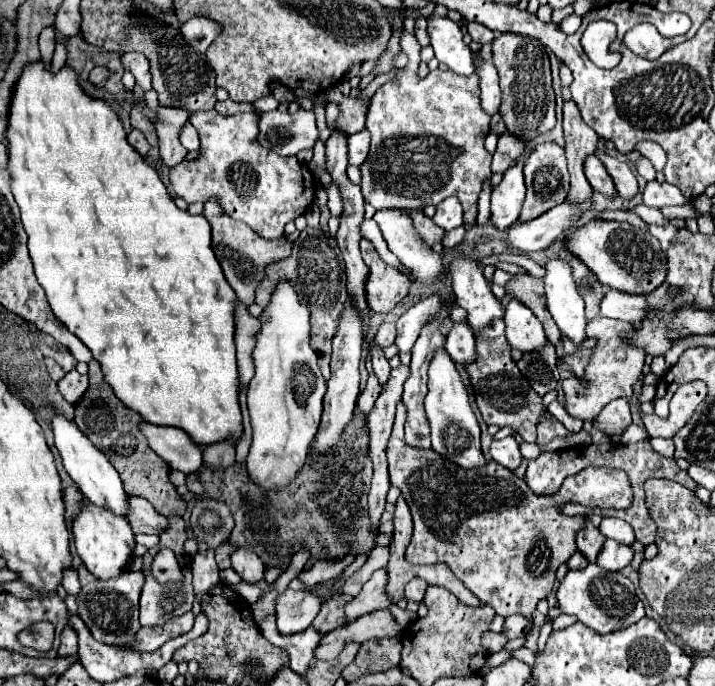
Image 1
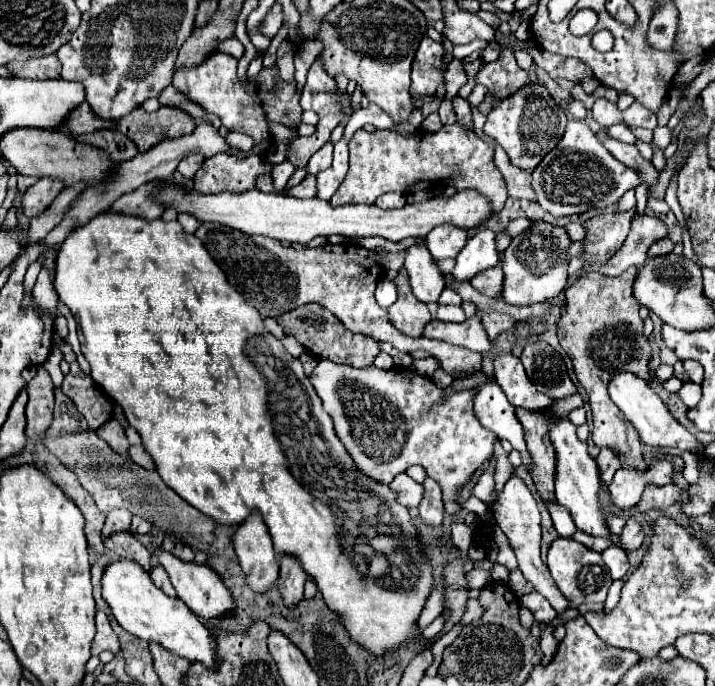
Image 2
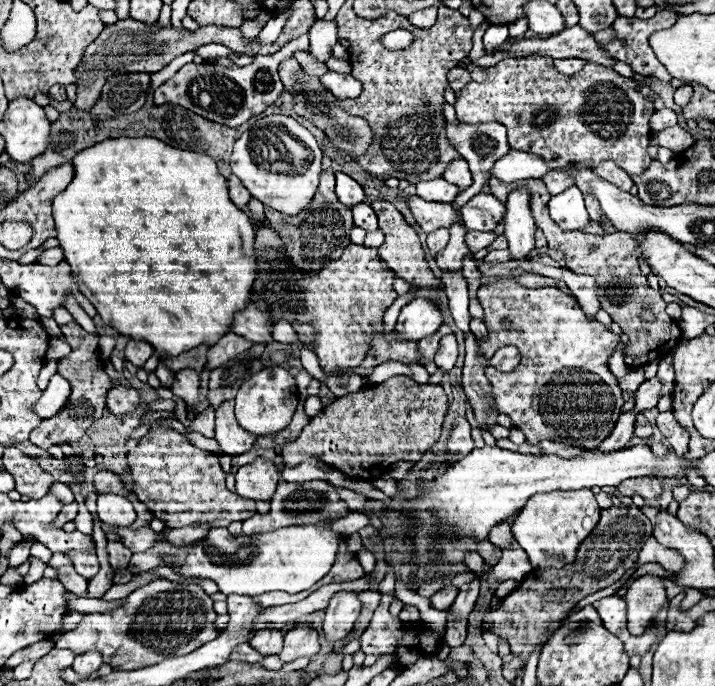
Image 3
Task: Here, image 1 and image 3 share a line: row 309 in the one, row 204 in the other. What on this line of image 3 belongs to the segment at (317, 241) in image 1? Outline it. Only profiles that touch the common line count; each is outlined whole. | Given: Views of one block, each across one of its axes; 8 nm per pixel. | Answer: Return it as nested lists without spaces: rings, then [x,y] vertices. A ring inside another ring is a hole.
[[[322,170],[320,186],[306,210],[298,212],[296,216],[286,216],[282,212],[276,212],[276,210],[264,206],[264,214],[270,222],[270,226],[274,226],[274,230],[278,230],[278,234],[282,234],[282,240],[286,246],[286,256],[298,268],[306,268],[306,272],[314,274],[314,272],[322,270],[322,266],[326,266],[326,262],[338,258],[342,254],[342,250],[350,244],[352,214],[350,214],[350,208],[344,206],[334,194],[334,172],[332,170]]]

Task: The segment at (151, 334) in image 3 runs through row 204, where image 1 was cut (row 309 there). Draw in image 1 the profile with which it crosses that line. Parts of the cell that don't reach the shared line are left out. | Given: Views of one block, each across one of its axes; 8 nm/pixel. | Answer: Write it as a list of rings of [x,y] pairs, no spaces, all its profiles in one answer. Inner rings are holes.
[[[42,62],[26,66],[26,70],[14,86],[6,140],[10,158],[8,170],[12,174],[12,194],[20,208],[24,230],[28,234],[28,250],[34,262],[38,284],[44,288],[54,316],[92,350],[92,356],[100,362],[102,374],[106,382],[112,386],[114,394],[130,410],[142,414],[144,422],[154,426],[180,428],[190,436],[190,440],[196,446],[210,446],[216,442],[224,442],[226,438],[234,438],[234,442],[238,442],[242,438],[242,412],[236,396],[238,366],[234,350],[234,302],[238,302],[238,298],[232,286],[226,282],[222,268],[214,256],[208,220],[202,214],[192,216],[188,212],[182,212],[174,204],[156,170],[148,166],[144,158],[138,152],[134,152],[132,146],[126,142],[126,132],[114,110],[106,102],[92,100],[84,94],[78,86],[76,72],[72,68],[62,68],[58,74],[52,74],[50,66],[44,66]]]

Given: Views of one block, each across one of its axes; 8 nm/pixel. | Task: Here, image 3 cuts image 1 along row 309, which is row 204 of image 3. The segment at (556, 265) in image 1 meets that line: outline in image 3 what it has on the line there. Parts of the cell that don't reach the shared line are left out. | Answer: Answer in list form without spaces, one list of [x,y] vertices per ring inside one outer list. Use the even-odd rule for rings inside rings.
[[[576,186],[566,188],[562,194],[556,194],[548,202],[548,212],[558,226],[564,230],[580,230],[590,224],[590,218],[584,208],[584,196]]]

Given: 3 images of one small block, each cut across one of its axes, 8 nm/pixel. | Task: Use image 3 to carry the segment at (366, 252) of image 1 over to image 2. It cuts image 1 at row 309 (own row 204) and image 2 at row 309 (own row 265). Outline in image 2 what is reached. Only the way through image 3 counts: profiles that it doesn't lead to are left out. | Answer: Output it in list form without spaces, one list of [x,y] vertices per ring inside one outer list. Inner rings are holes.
[[[402,268],[398,272],[398,276],[394,278],[394,284],[398,288],[398,300],[388,308],[390,322],[408,336],[422,336],[422,330],[424,330],[426,322],[432,320],[432,316],[430,316],[426,304],[418,302],[418,298],[414,298],[414,294],[410,290],[406,268]]]

